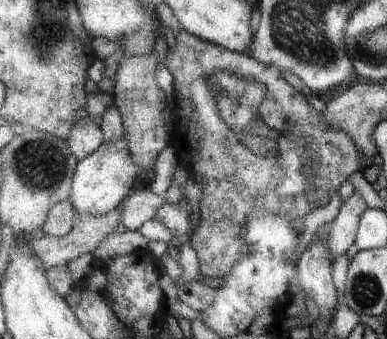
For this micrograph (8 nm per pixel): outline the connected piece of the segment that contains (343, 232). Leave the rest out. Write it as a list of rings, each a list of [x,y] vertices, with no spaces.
[[[356,190],[342,204],[341,212],[333,221],[330,232],[331,247],[335,258],[352,250],[357,242],[363,214],[369,208],[366,198]]]

